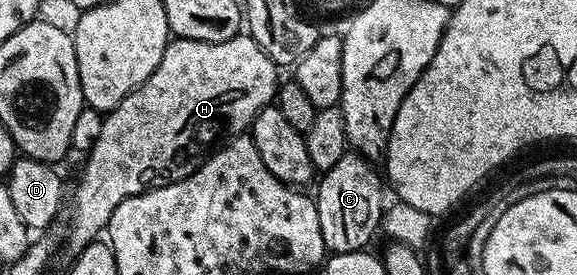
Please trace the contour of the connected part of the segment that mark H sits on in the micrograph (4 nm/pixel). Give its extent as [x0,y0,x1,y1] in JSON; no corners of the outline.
[65,33,281,255]

